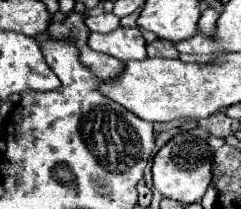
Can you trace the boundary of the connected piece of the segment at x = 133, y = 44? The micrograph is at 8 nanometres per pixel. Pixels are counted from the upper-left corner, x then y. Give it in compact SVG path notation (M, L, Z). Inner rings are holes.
M118 27L106 35L90 33L88 45L98 53L106 53L120 59L122 63L130 59L146 59L146 41L138 27Z

